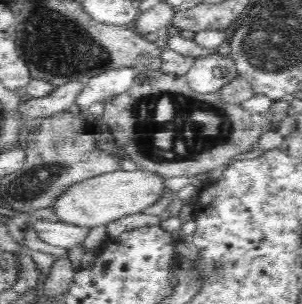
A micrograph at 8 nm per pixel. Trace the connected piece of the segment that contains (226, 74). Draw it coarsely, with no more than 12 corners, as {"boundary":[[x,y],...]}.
{"boundary":[[219,55],[193,59],[185,73],[198,93],[218,92],[239,76]]}

